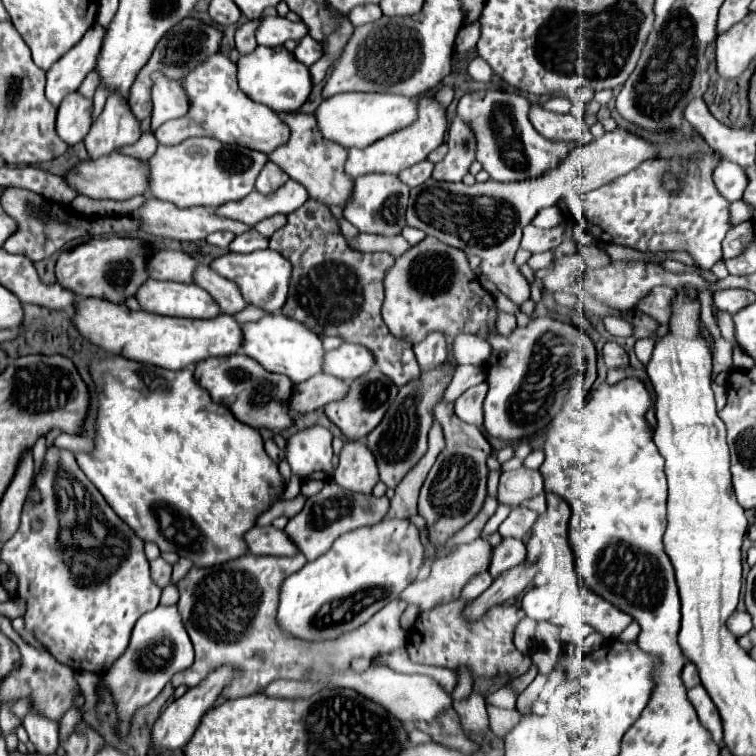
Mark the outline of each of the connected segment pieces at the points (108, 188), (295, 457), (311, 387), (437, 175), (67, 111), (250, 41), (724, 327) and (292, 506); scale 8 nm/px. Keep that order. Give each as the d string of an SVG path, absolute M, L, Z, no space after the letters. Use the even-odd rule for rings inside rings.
M107 154L107 158L99 160L83 160L73 166L65 176L65 182L83 196L89 198L107 198L107 200L129 200L137 194L147 192L147 164L143 160L123 156L123 154Z
M311 426L295 432L287 442L287 460L291 472L301 480L329 480L333 476L331 432L323 426Z
M325 372L315 374L313 378L293 386L293 398L289 402L289 410L293 414L297 412L305 414L305 412L319 410L333 400L341 400L347 394L347 390L349 386L343 380L333 378Z
M455 118L449 126L447 144L449 152L441 162L435 164L433 178L441 182L461 182L475 160L475 136L463 120Z
M79 92L67 94L57 112L57 134L69 146L81 142L93 122L93 100Z
M261 18L257 20L249 20L245 24L241 24L235 32L235 46L239 50L239 54L249 54L257 48L255 42L255 30L257 30L257 22L261 22Z
M718 310L717 321L722 336L726 340L733 343L735 341L734 340L735 328L732 316L725 311Z
M299 494L299 496L293 498L293 500L279 500L279 502L275 502L265 514L259 516L257 524L259 524L259 526L271 524L271 520L273 520L275 516L287 516L287 518L291 518L291 516L295 516L295 514L303 508L303 504L305 504L305 496L303 496L303 494Z

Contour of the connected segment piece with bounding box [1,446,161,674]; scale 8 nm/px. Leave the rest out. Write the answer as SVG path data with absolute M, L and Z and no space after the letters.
M51 448L47 450L45 454L45 464L43 464L43 470L39 472L37 476L37 488L41 492L41 500L37 504L33 502L27 502L25 508L23 508L23 514L21 514L21 526L19 530L15 532L15 536L5 542L3 550L1 550L1 560L9 564L11 572L19 578L19 588L17 588L17 596L23 598L27 602L27 612L25 612L25 630L31 632L35 636L35 640L53 656L57 658L61 664L65 666L71 666L73 670L77 672L93 672L93 674L103 674L127 648L129 644L129 636L131 636L131 630L135 626L135 622L149 610L157 608L159 606L159 596L161 596L161 590L153 584L151 580L151 574L149 574L149 562L145 558L145 552L143 552L143 540L133 534L133 530L129 526L121 526L121 518L117 518L117 514L113 512L113 508L101 498L101 492L89 482L89 478L83 474L83 470L77 466L77 460L75 456L69 452L69 450L59 450L59 448Z

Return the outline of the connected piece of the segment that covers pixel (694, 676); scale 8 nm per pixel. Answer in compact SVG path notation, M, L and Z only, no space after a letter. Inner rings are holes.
M687 662L685 668L683 668L683 674L681 674L683 682L687 688L693 688L699 684L699 674L697 674L697 666L693 666L693 662Z

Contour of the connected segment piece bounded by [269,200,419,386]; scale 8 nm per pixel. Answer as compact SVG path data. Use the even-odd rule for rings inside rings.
M307 200L287 216L287 224L269 238L269 248L293 264L289 298L281 308L285 316L303 322L317 336L337 336L343 342L365 346L373 352L375 366L397 386L419 376L413 346L409 346L405 338L393 338L381 318L381 304L385 298L383 278L393 266L389 254L367 254L349 248L337 218L315 200Z

